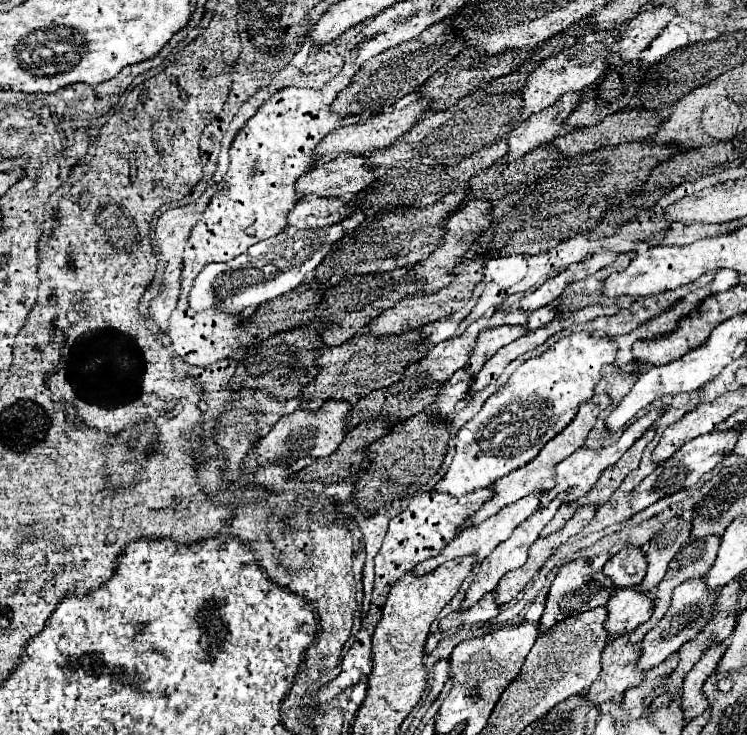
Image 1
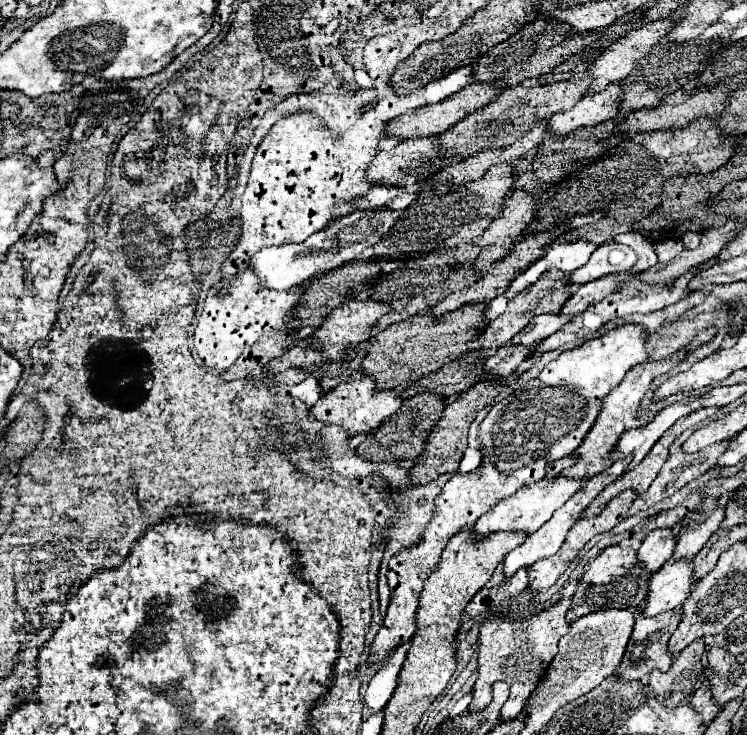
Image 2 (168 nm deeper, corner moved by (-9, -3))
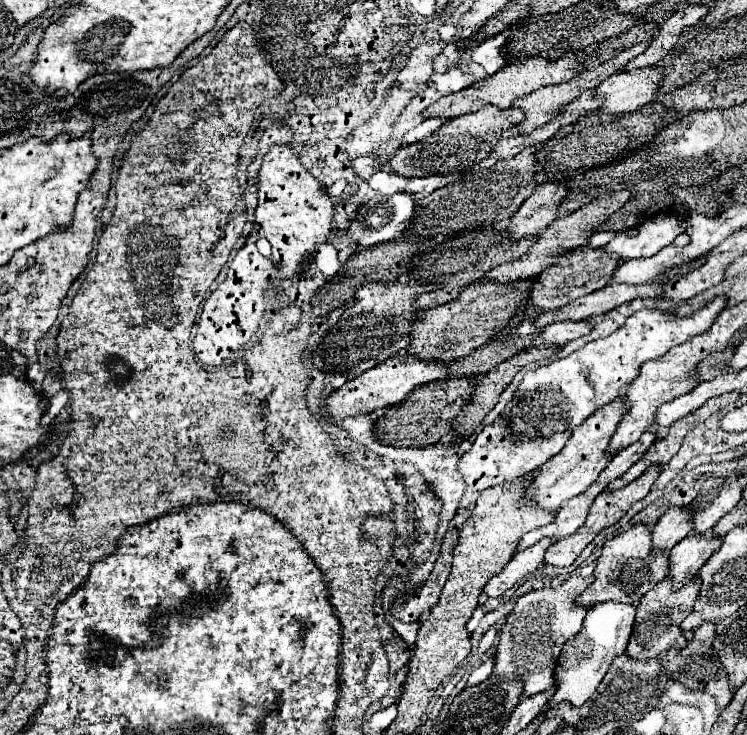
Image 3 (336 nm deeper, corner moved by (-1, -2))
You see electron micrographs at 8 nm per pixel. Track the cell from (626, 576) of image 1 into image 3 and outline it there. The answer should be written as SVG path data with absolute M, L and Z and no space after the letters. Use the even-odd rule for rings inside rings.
M670 507L652 529L652 549L668 553L676 543L688 537L692 531L692 519L688 509Z

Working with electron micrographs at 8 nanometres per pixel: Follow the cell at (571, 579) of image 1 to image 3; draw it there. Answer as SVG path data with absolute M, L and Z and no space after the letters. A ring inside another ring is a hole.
M634 525L628 531L604 543L602 555L598 557L598 565L594 569L596 579L586 591L582 591L582 595L576 599L576 605L592 607L604 601L636 605L644 593L648 593L656 583L660 583L666 577L666 571L668 559L664 553L650 549L650 531L646 529L646 525Z

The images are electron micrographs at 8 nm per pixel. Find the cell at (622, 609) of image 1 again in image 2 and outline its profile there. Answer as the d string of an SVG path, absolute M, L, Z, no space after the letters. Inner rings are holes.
M670 558L658 572L652 574L650 592L642 606L644 616L656 616L682 606L694 586L694 564L688 558Z

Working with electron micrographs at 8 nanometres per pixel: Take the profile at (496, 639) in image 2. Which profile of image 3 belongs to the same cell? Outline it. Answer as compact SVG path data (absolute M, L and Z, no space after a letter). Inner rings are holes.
M570 577L558 589L544 587L538 591L530 591L516 599L512 613L506 617L504 627L498 631L498 645L494 655L492 675L496 679L522 679L522 697L530 697L542 691L552 689L554 685L554 667L562 649L572 635L582 629L582 621L586 615L586 607L576 607L574 599L580 595L594 577Z

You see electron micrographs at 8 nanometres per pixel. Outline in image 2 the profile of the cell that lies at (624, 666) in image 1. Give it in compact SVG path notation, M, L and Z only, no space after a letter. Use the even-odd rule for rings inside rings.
M668 610L668 612L662 612L660 616L652 616L652 618L646 618L646 616L642 616L642 612L638 612L630 644L626 648L624 660L618 666L616 674L620 678L624 678L624 680L642 680L654 668L666 672L672 666L672 662L674 662L672 654L668 652L668 640L674 634L674 630L678 628L680 620L682 620L682 610Z

